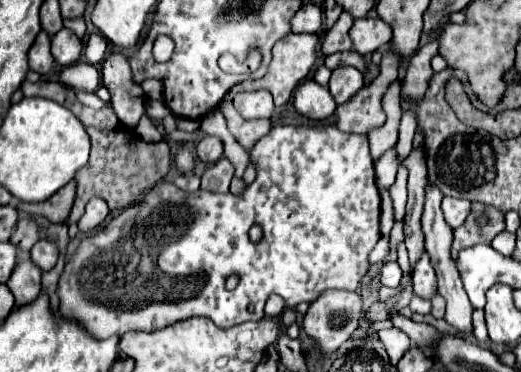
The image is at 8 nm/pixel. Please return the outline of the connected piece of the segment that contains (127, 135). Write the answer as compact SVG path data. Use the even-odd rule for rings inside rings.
M24 82L22 84L22 92L24 96L42 96L42 98L50 98L58 104L62 104L64 108L68 108L70 112L74 112L74 116L78 116L78 120L84 124L90 140L92 140L92 152L90 152L90 160L88 164L76 172L74 180L78 182L78 194L76 194L76 202L74 208L70 212L70 220L78 222L84 206L90 198L100 196L108 202L110 210L122 210L128 208L132 204L138 202L138 198L144 194L144 190L154 188L170 170L170 162L172 162L172 154L166 142L144 142L134 130L120 126L114 110L110 106L102 108L102 110L94 110L88 106L82 106L76 96L74 90L66 84L60 82Z

